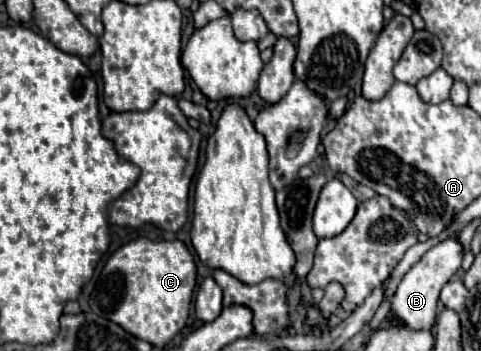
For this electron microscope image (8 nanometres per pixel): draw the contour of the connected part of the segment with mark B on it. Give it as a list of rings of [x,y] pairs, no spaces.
[[[447,239],[433,249],[429,249],[419,263],[415,263],[405,277],[401,279],[393,299],[391,299],[391,319],[397,319],[401,325],[415,331],[431,331],[437,317],[439,307],[439,291],[441,287],[459,271],[461,267],[461,245],[457,239]]]

